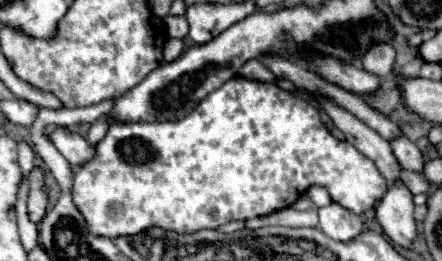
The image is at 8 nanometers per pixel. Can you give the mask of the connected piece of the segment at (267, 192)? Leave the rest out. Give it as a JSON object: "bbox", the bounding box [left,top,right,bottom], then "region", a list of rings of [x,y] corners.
{"bbox":[72,77,388,237],"region":[[[234,77],[230,81],[226,81],[220,89],[212,91],[210,95],[206,95],[198,107],[186,115],[180,121],[154,121],[154,123],[146,123],[146,121],[134,121],[134,123],[124,123],[124,121],[114,121],[110,123],[104,139],[96,145],[96,157],[92,161],[88,161],[86,165],[82,165],[78,169],[78,173],[74,175],[74,187],[72,187],[72,199],[76,203],[76,207],[80,207],[80,213],[84,215],[88,227],[92,227],[94,235],[104,235],[104,237],[120,237],[120,235],[136,235],[140,231],[146,231],[148,227],[162,227],[168,231],[176,231],[176,233],[196,233],[200,229],[218,229],[220,225],[228,223],[228,221],[236,221],[236,219],[252,219],[252,217],[260,217],[260,215],[268,215],[274,211],[280,211],[284,207],[290,207],[296,199],[300,199],[306,189],[310,185],[322,185],[328,189],[330,197],[340,203],[342,207],[354,211],[354,213],[366,213],[370,211],[376,201],[380,201],[388,189],[384,177],[380,175],[378,167],[366,157],[362,155],[354,145],[350,145],[348,141],[340,141],[336,139],[326,125],[320,119],[320,113],[306,103],[302,97],[284,91],[282,87],[278,87],[276,83],[262,83],[262,81],[250,81],[244,77]]]}

